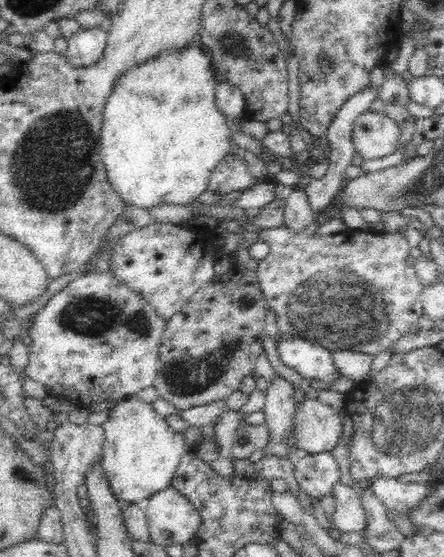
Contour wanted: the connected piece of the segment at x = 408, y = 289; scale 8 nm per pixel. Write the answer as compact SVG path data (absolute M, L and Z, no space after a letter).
M319 225L295 233L288 227L262 230L258 241L270 245L270 253L258 262L256 269L262 296L267 307L276 312L280 343L284 337L299 337L320 344L331 352L354 351L375 356L388 350L397 339L407 335L423 316L420 295L424 287L415 266L406 263L412 248L410 227L400 227L396 233L374 233L351 230L336 235L318 235Z

